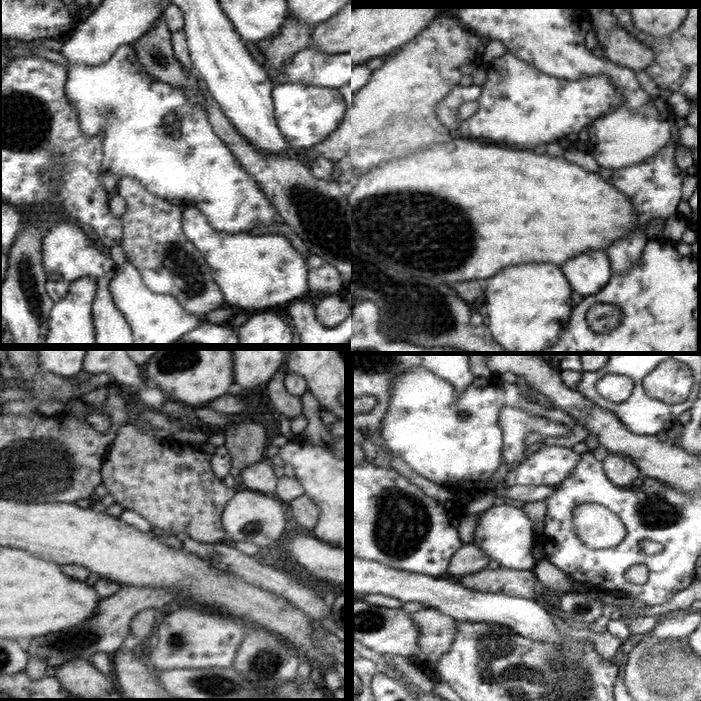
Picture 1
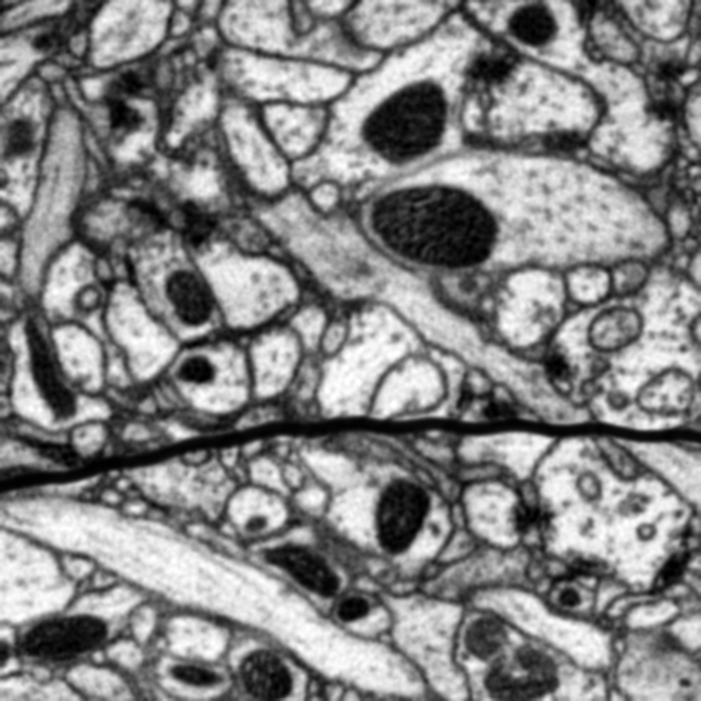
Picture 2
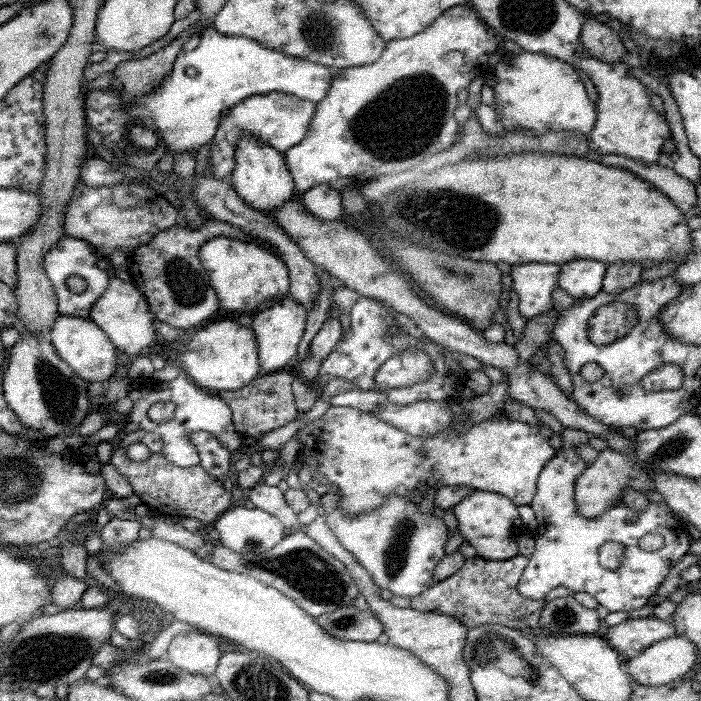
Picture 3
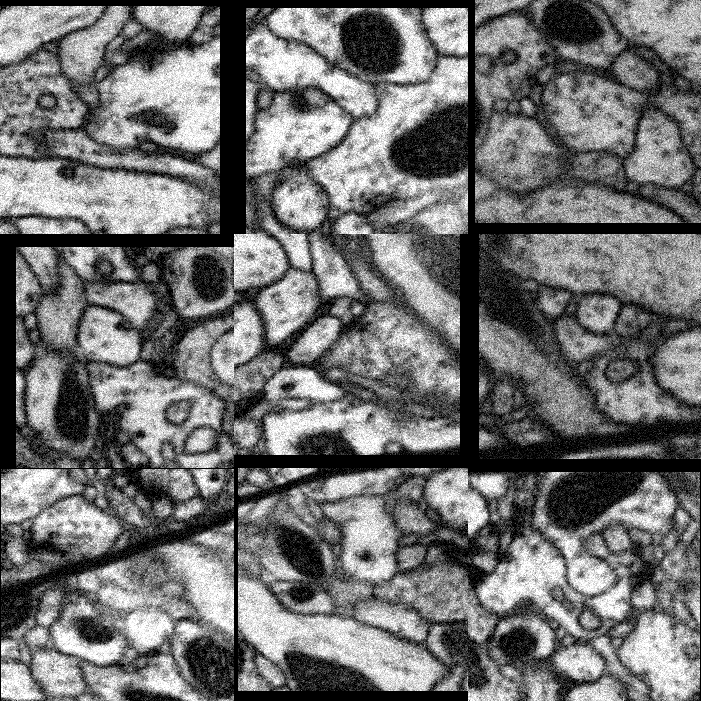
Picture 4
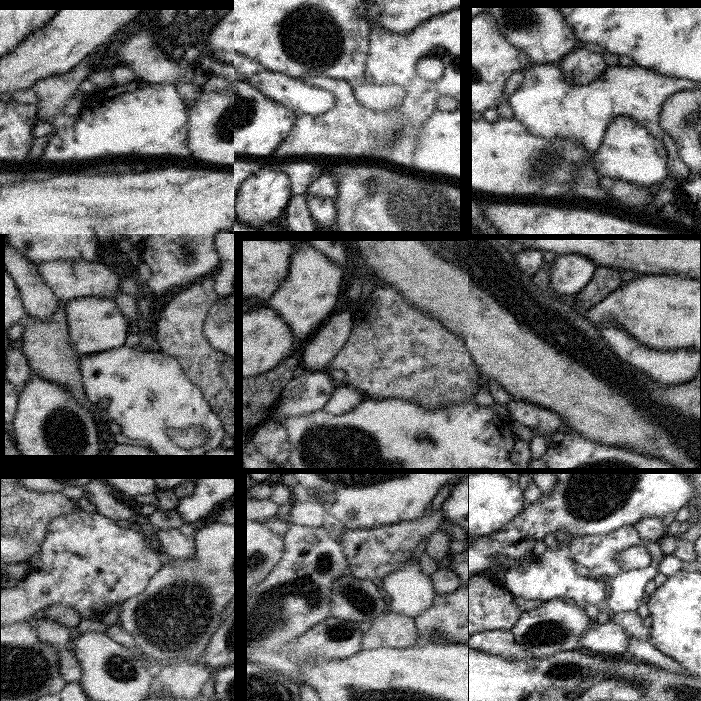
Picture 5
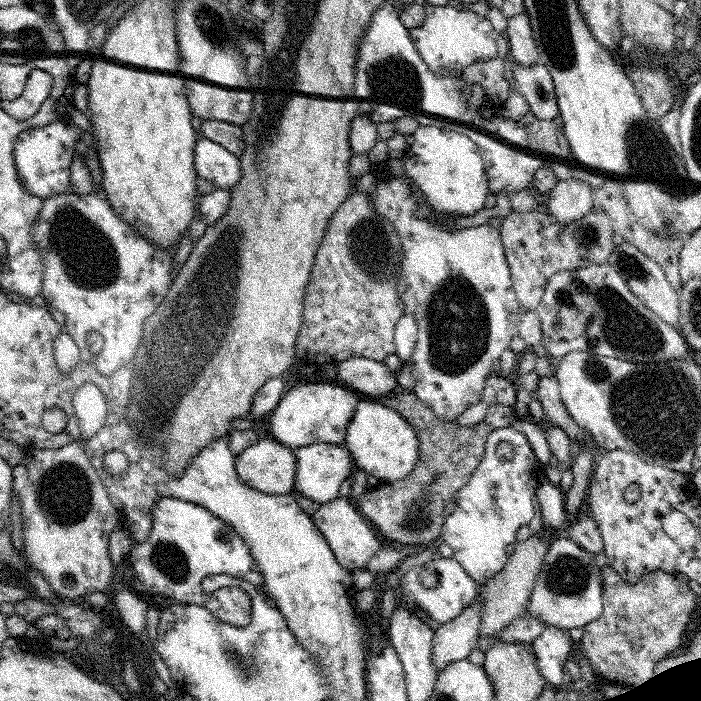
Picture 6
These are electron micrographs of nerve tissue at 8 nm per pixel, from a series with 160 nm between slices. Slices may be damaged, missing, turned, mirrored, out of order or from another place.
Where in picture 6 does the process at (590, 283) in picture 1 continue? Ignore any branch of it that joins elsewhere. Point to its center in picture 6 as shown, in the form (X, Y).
(212, 162)

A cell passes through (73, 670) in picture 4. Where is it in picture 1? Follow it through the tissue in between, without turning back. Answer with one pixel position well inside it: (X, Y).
(81, 677)

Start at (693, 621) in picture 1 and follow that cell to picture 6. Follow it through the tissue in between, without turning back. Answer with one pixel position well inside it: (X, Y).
(523, 49)

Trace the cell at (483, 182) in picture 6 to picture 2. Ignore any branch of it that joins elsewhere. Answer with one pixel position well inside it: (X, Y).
(494, 513)

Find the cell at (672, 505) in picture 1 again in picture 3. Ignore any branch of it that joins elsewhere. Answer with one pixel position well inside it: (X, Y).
(567, 550)

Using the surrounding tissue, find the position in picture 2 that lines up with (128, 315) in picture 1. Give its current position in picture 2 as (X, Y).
(128, 334)

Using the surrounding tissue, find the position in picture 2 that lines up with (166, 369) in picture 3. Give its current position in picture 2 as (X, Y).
(167, 384)

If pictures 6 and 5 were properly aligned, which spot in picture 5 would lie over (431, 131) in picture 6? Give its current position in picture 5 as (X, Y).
(514, 500)

